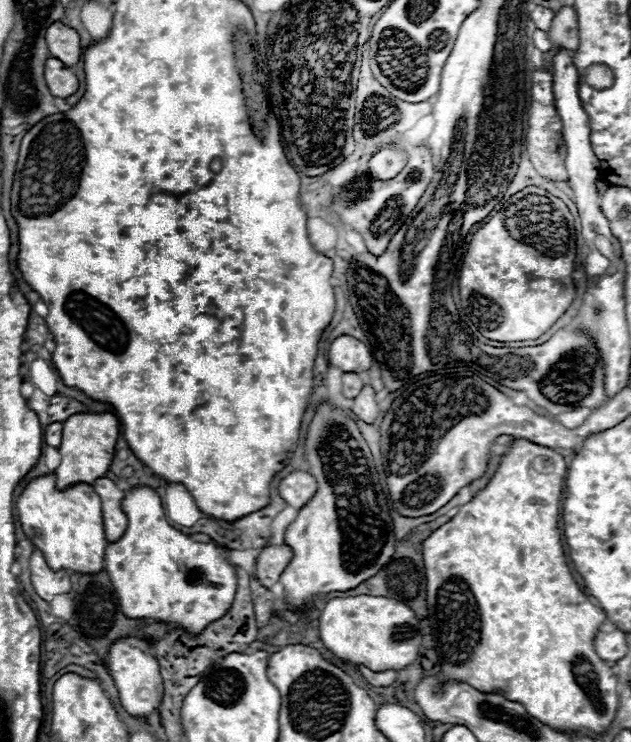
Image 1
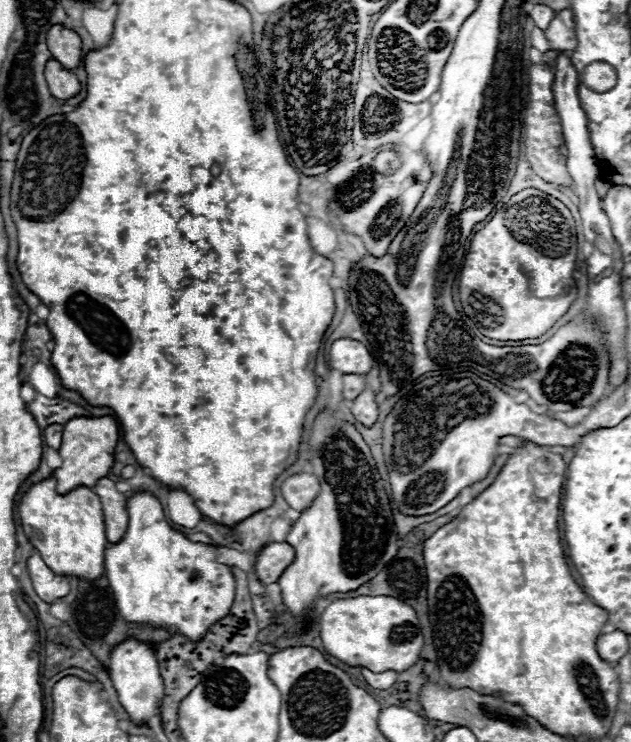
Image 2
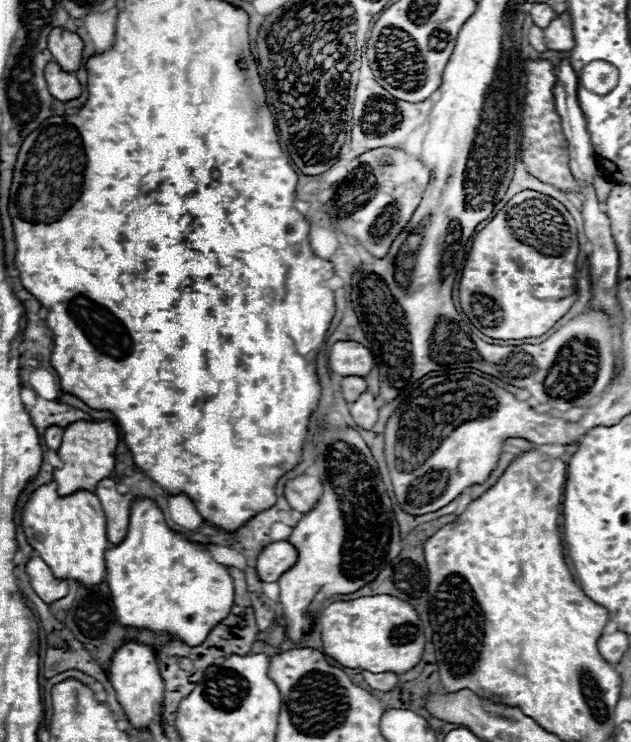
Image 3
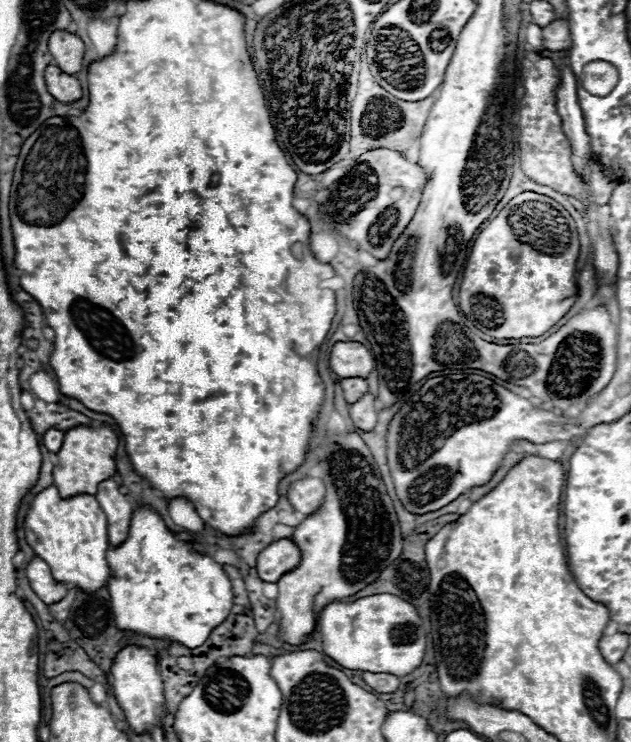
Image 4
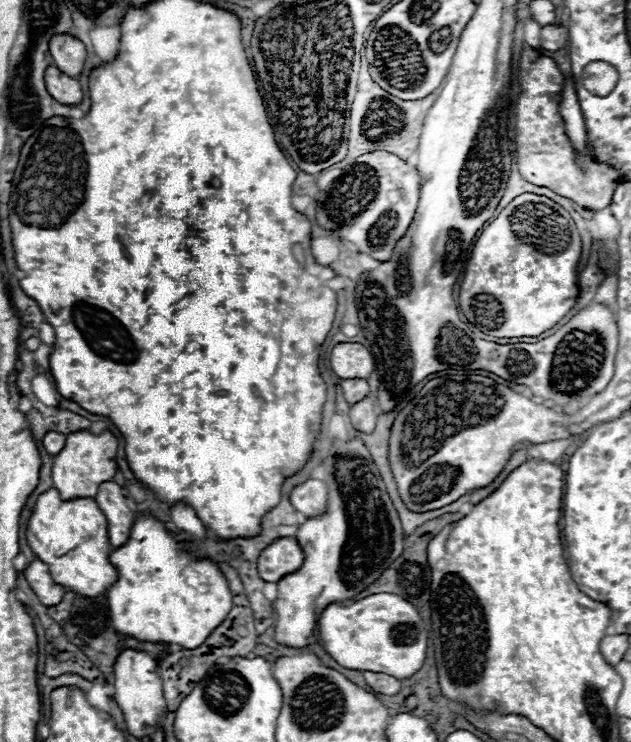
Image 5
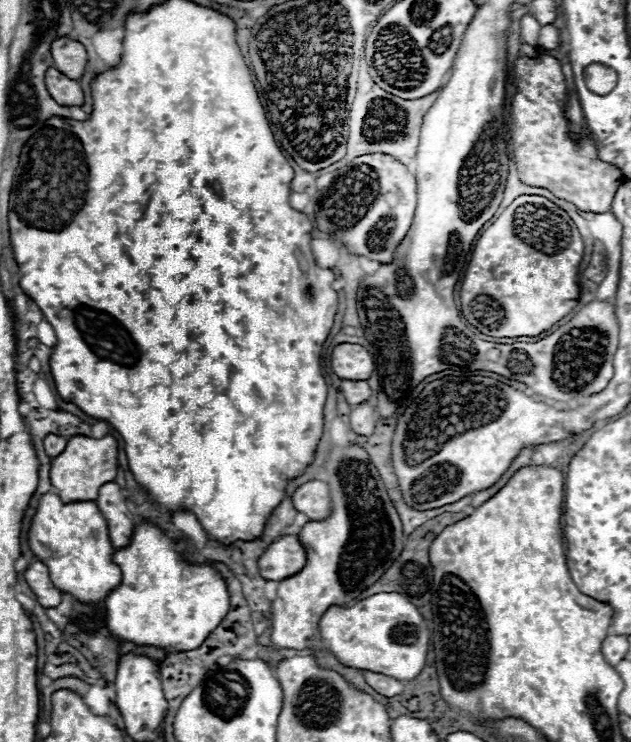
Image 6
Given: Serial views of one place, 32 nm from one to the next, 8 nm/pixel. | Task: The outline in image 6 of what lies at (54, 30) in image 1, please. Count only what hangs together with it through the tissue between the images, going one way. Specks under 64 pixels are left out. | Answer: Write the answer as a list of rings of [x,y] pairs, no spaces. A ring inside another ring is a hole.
[[[58,38],[52,44],[52,58],[56,68],[72,80],[80,80],[86,70],[88,54],[80,42],[70,38]]]

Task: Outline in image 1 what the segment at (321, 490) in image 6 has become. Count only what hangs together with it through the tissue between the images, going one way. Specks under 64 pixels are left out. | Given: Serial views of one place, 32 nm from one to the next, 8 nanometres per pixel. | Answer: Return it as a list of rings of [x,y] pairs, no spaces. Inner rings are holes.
[[[292,472],[280,482],[278,490],[280,490],[280,496],[286,500],[286,504],[300,510],[316,494],[318,482],[308,472]]]

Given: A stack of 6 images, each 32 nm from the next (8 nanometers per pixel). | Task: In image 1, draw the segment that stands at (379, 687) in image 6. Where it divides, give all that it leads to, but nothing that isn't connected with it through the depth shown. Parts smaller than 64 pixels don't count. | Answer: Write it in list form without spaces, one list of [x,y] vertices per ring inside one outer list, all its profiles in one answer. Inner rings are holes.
[[[358,666],[362,676],[368,680],[368,684],[372,686],[390,686],[394,680],[396,680],[396,670],[386,670],[386,672],[372,672],[370,668],[366,666]]]

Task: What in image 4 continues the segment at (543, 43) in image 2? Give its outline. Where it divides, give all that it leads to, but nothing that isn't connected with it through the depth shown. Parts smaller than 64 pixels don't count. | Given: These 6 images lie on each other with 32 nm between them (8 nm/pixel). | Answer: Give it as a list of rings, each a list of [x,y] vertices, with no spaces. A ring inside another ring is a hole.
[[[534,22],[528,24],[528,28],[526,28],[526,42],[528,42],[536,52],[542,52],[542,50],[544,50],[544,48],[542,48],[542,28],[540,28],[538,24],[534,24]]]

